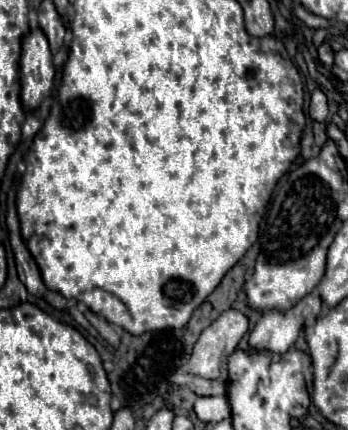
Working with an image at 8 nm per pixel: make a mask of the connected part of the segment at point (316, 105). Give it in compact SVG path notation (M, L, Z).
M315 90L311 94L311 104L309 104L309 116L317 122L323 122L329 114L329 106L327 106L327 96L323 94L323 90Z

